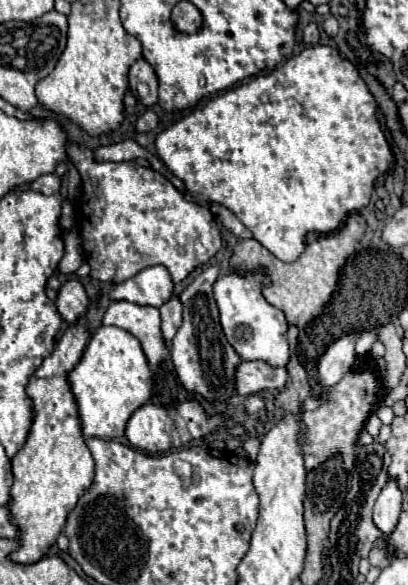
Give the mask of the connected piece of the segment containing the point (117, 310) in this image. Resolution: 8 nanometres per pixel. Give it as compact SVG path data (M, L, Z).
M112 301L104 313L104 325L114 325L134 335L152 367L168 357L160 333L160 313L156 307L140 307L128 301Z

